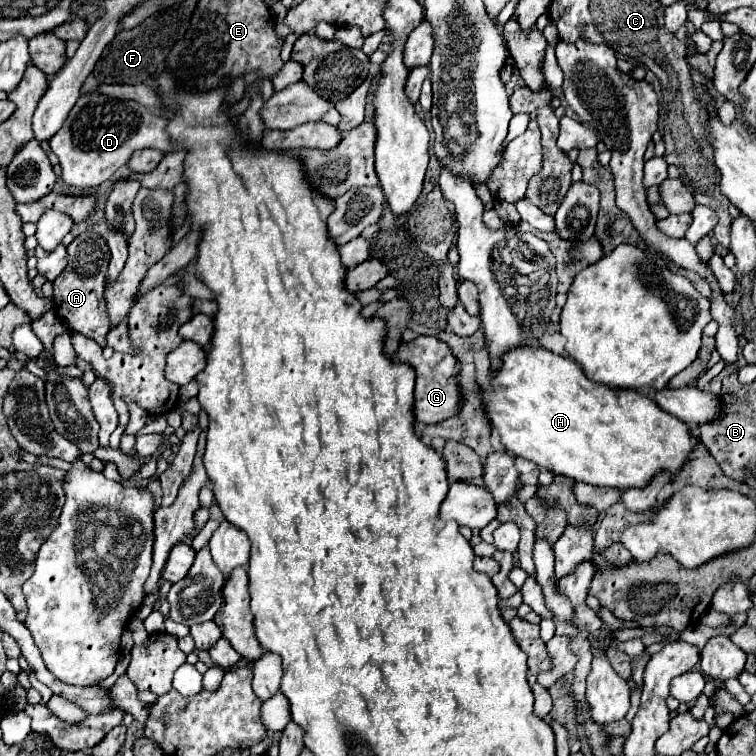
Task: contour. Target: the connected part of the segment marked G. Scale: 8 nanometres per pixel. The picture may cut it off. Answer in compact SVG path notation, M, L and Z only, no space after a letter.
M417 337L411 343L401 343L399 353L393 361L403 361L415 367L417 385L415 385L415 419L421 423L439 423L447 417L453 417L455 409L459 409L459 369L461 363L451 353L449 345L445 345L437 337Z

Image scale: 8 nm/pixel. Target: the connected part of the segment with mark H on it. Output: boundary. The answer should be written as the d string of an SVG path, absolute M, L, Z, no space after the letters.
M521 347L505 353L503 369L491 377L491 393L483 393L487 417L497 427L501 445L509 453L533 461L551 473L589 485L613 487L619 491L635 487L643 489L661 471L677 475L683 465L691 461L691 453L695 449L693 433L685 423L701 425L719 417L719 395L711 391L699 391L697 387L661 389L657 391L655 401L635 389L609 389L597 385L585 377L583 369L573 359L555 355L541 347Z

